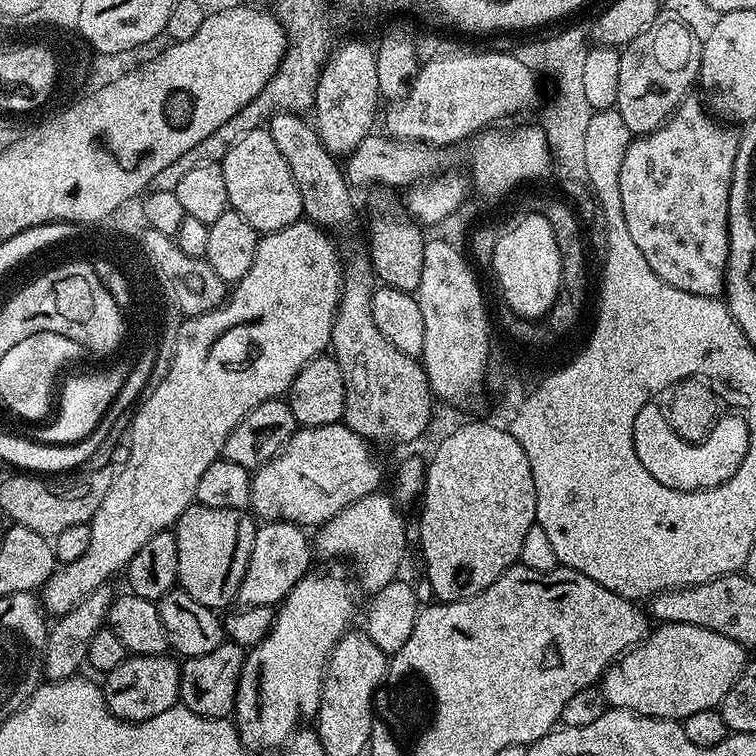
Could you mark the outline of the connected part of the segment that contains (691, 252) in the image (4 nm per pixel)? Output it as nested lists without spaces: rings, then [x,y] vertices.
[[[685,97],[672,117],[655,131],[633,139],[623,156],[619,190],[630,238],[638,242],[642,258],[650,262],[650,270],[678,290],[719,297],[726,288],[729,188],[736,159],[732,156],[732,144],[716,148],[716,144],[724,144],[724,140],[716,140],[720,124],[707,112],[703,101],[694,97]]]

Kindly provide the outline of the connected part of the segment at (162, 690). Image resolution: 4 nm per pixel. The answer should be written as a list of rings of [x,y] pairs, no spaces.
[[[129,655],[114,670],[103,677],[102,691],[109,710],[119,720],[145,720],[162,714],[162,710],[177,707],[180,698],[180,664],[172,661],[171,655],[134,656]]]

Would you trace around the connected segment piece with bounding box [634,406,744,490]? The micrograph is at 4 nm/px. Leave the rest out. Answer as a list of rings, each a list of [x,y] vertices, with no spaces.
[[[642,406],[634,422],[634,450],[638,454],[638,462],[642,462],[642,466],[646,466],[662,486],[670,486],[674,490],[700,488],[700,484],[716,484],[716,480],[724,480],[724,476],[740,464],[740,456],[744,456],[744,424],[740,424],[740,420],[724,420],[705,448],[688,448],[688,444],[680,444],[676,436],[668,433],[656,408]]]

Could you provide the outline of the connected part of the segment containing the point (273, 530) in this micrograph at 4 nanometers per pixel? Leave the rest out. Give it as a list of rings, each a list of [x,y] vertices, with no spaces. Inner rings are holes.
[[[270,520],[261,523],[254,534],[254,550],[250,550],[250,562],[246,566],[246,578],[238,590],[236,600],[244,606],[279,605],[290,590],[313,567],[314,544],[299,524],[285,520]]]

